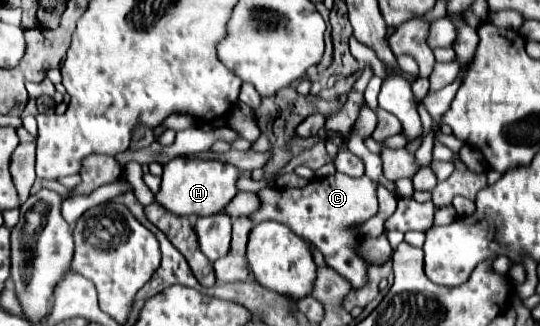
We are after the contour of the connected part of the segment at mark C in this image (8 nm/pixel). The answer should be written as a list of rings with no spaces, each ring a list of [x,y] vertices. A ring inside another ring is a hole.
[[[333,174],[327,178],[315,178],[305,188],[287,188],[287,190],[259,190],[259,198],[263,200],[261,210],[251,214],[253,224],[263,220],[275,220],[287,224],[297,236],[313,242],[325,256],[325,262],[335,268],[341,276],[347,276],[353,288],[359,288],[367,282],[367,264],[355,256],[355,244],[359,244],[359,236],[347,232],[349,226],[361,224],[377,212],[377,184],[369,178],[349,178],[345,174]]]

